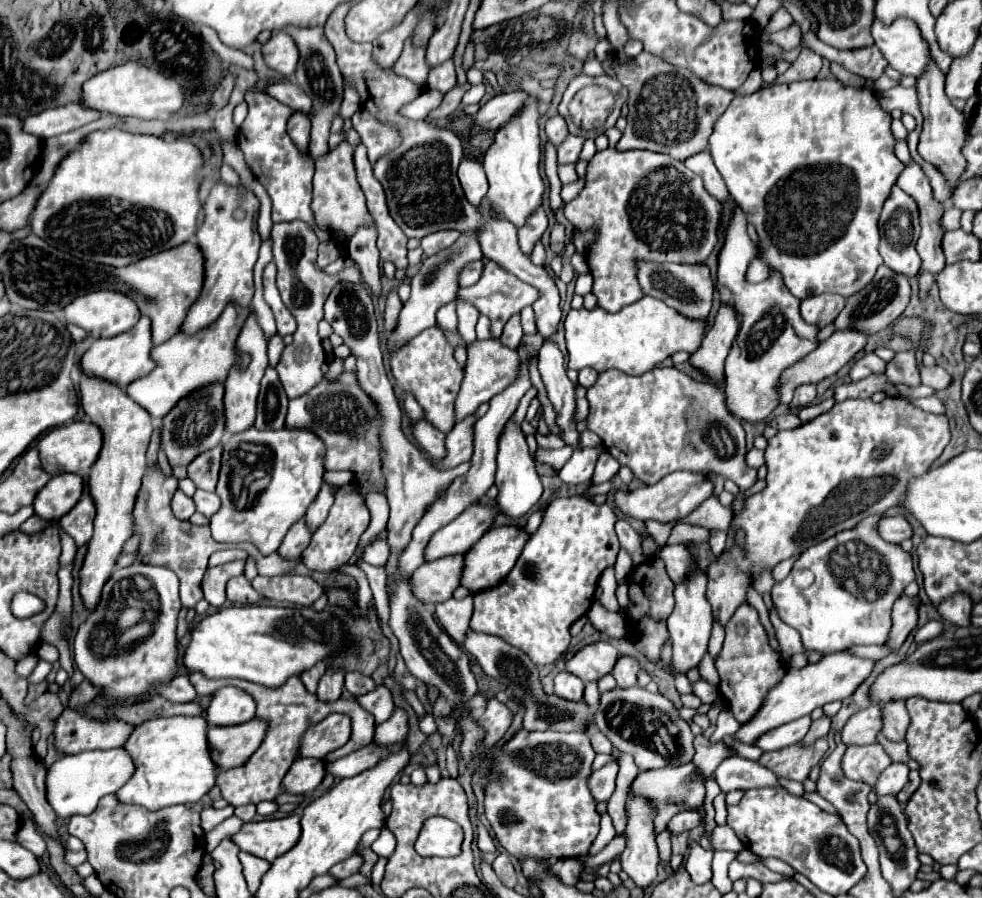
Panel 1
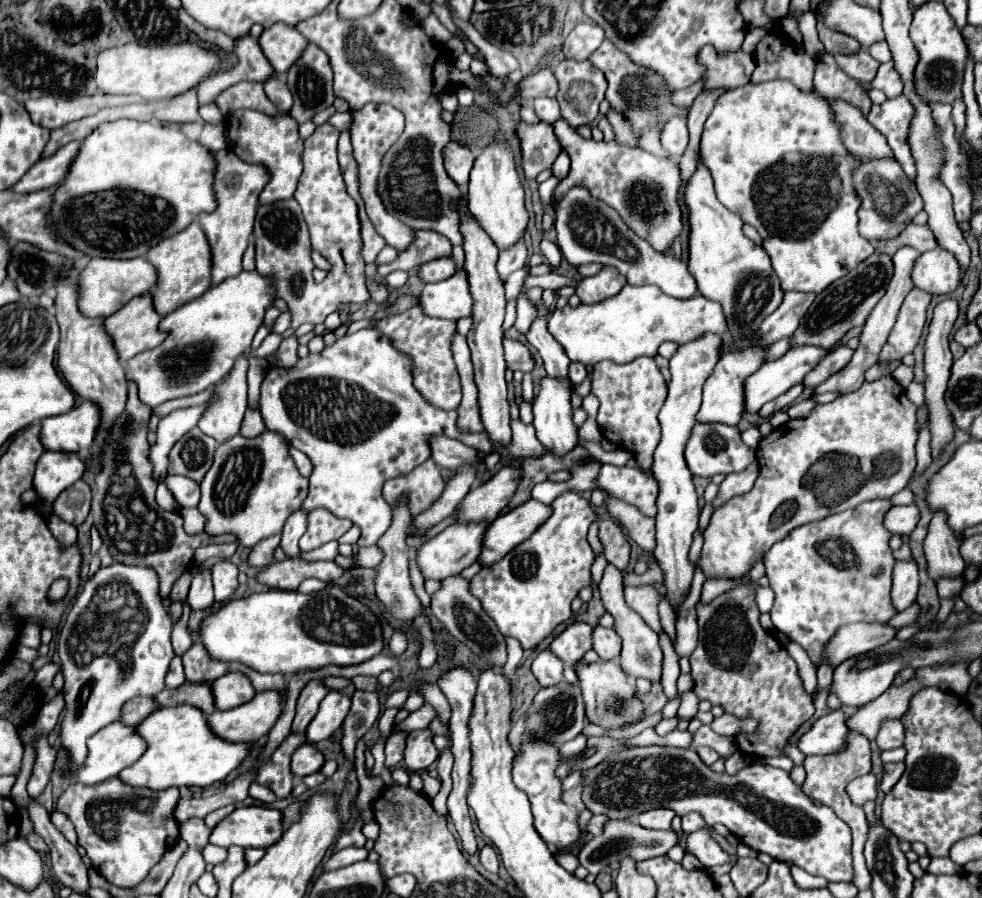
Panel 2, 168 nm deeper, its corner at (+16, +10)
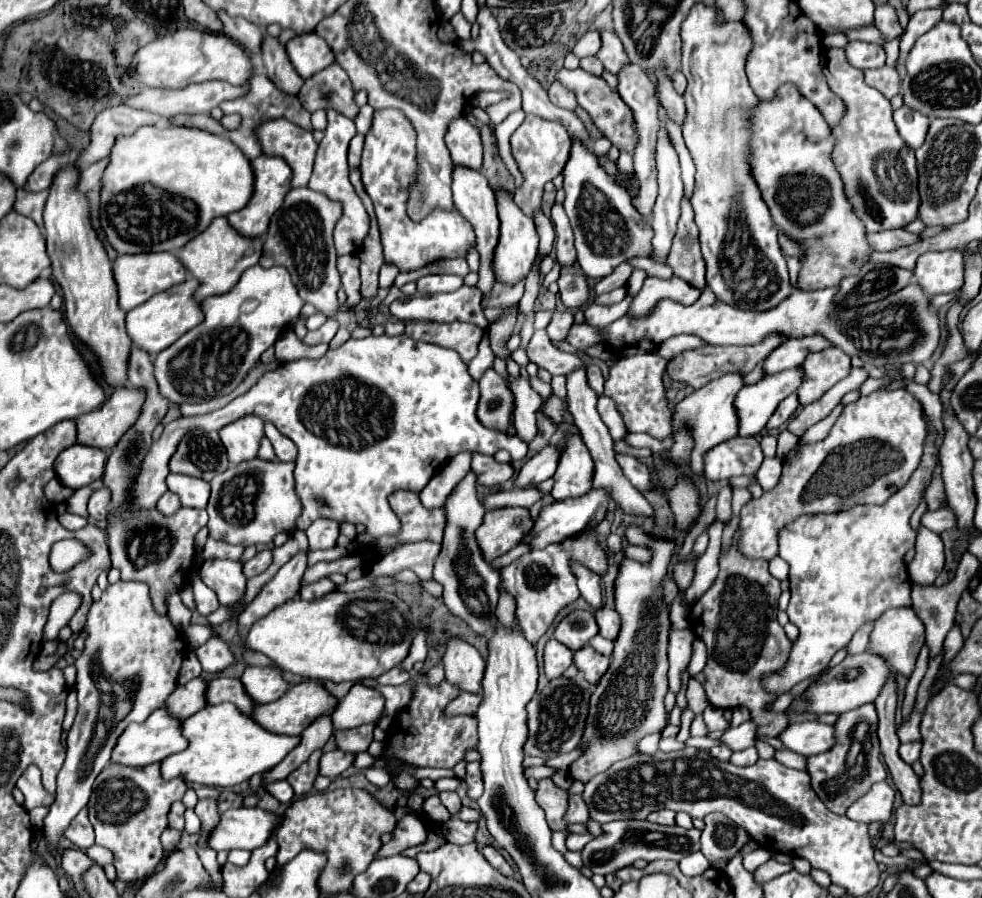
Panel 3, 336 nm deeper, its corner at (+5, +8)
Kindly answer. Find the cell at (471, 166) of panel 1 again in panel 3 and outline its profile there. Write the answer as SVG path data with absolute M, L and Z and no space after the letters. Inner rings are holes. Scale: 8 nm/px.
M465 117L451 121L445 141L447 141L447 149L451 151L453 163L459 163L459 167L471 167L475 171L481 169L483 147L479 139L479 129L467 123Z

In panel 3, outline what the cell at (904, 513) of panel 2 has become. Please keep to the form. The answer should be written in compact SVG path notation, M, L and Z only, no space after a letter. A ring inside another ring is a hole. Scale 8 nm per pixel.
M937 509L937 511L925 511L919 521L923 527L941 533L945 529L955 529L955 515L951 509Z

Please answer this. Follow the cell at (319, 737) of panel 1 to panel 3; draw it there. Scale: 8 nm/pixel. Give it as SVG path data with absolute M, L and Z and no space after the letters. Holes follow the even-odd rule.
M363 685L351 687L351 691L337 701L335 711L331 713L333 729L353 729L363 723L379 721L385 711L383 703L381 693Z

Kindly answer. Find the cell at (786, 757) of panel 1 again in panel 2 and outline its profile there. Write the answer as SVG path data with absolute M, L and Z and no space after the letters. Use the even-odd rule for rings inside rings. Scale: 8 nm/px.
M748 579L748 583L718 595L714 601L706 605L704 603L696 605L700 637L698 637L698 645L694 653L690 655L690 665L692 665L692 677L694 677L694 693L698 695L698 699L708 699L712 705L722 705L726 713L732 713L738 719L758 721L758 727L752 735L740 733L736 737L738 749L752 757L754 755L774 757L774 755L782 755L780 747L788 743L788 737L800 727L800 723L804 723L806 719L814 715L814 705L812 705L812 697L804 691L796 661L788 655L784 645L770 631L762 629L758 621L760 611L754 597L756 597L756 591Z

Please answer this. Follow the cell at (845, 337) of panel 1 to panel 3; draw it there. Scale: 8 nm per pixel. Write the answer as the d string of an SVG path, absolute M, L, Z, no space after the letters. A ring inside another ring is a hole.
M801 367L791 371L779 371L775 375L763 377L753 385L745 385L735 399L739 417L739 435L757 435L773 415L775 407L791 393L795 393L805 375Z

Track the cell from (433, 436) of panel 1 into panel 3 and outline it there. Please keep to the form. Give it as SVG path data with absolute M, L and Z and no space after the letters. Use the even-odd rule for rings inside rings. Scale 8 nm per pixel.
M473 453L471 471L475 471L477 483L485 487L501 485L513 475L513 469L509 463L497 463L493 457L481 455L481 453Z

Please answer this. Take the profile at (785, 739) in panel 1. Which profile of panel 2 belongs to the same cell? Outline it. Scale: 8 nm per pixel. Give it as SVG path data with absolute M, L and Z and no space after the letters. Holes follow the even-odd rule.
M724 713L722 717L714 717L714 721L710 723L712 731L716 731L718 735L726 735L726 737L736 737L742 731L752 733L754 727L756 727L756 721L740 721L732 717L730 713Z

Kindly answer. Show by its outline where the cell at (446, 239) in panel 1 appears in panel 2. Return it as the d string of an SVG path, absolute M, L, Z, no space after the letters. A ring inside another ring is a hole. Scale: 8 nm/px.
M418 231L414 245L408 251L398 253L396 261L388 265L380 265L378 275L384 279L388 273L396 269L410 271L428 261L450 257L450 255L452 255L452 243L446 237L440 237L440 233L432 233L432 231Z

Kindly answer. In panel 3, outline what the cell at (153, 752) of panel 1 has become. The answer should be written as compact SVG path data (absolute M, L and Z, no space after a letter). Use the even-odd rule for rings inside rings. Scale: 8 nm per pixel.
M233 703L203 707L203 711L197 711L181 721L181 731L189 745L181 753L159 761L161 775L163 779L181 777L185 781L209 787L233 787L249 781L255 773L273 769L299 743L299 737L265 731L249 715L239 713Z

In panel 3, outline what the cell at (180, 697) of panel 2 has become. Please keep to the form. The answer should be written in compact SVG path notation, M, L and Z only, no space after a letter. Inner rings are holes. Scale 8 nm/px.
M217 677L217 679L207 681L205 699L207 699L209 705L223 703L223 701L231 701L231 703L235 703L235 707L239 707L239 711L243 711L245 715L249 715L251 709L253 709L253 701L245 695L243 685L241 685L239 679Z

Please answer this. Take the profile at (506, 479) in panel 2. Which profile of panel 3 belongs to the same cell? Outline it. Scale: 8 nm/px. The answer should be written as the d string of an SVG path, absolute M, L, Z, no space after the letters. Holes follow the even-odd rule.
M553 445L545 447L541 453L537 453L533 459L529 459L521 467L521 471L515 479L515 487L529 489L529 487L539 485L541 481L553 477L555 469L557 469L557 461L559 461L559 449Z

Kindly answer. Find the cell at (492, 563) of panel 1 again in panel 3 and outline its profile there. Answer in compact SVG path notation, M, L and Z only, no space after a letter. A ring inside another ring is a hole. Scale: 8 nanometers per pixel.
M591 489L583 497L567 499L567 501L555 501L551 505L545 505L539 511L539 517L535 519L531 531L521 539L521 545L529 545L531 549L543 549L543 547L547 547L551 543L561 543L563 539L579 535L587 527L597 527L601 523L601 519L605 517L607 503L609 503L609 495L605 491Z

